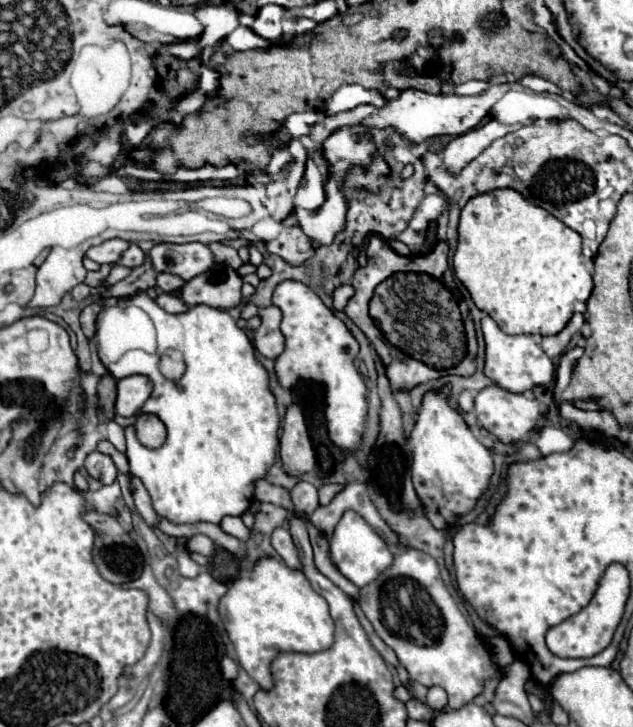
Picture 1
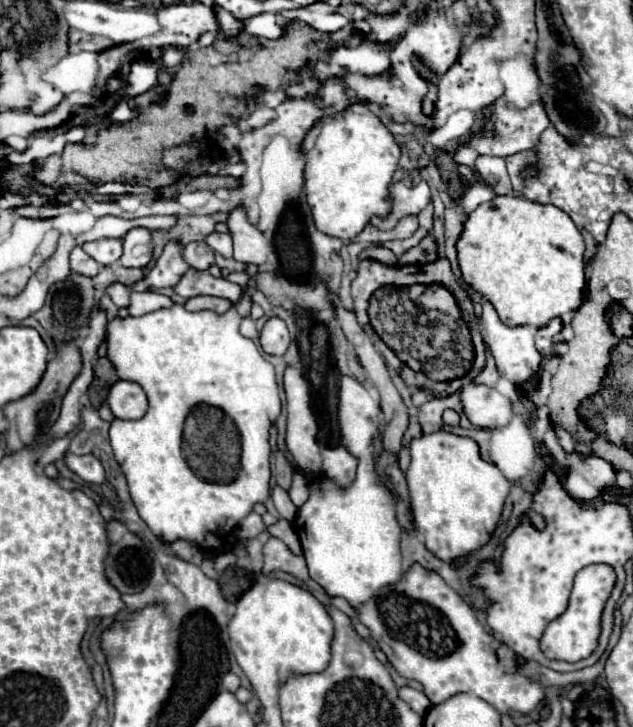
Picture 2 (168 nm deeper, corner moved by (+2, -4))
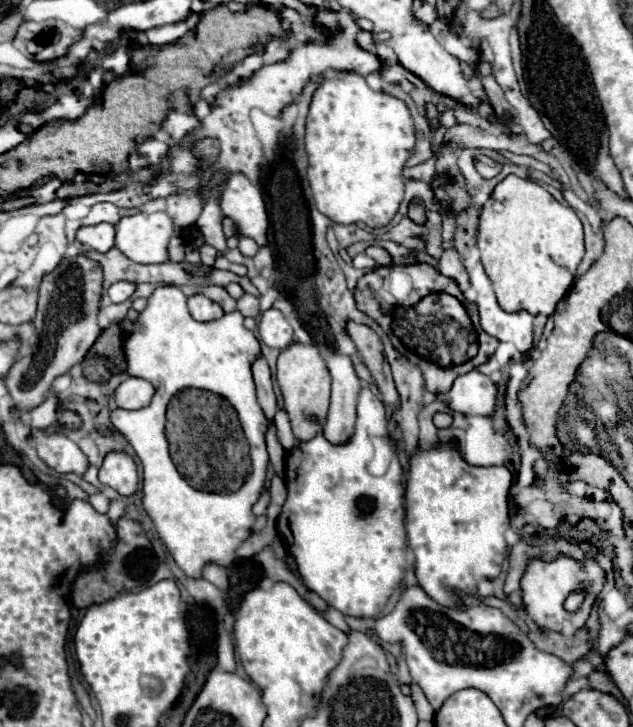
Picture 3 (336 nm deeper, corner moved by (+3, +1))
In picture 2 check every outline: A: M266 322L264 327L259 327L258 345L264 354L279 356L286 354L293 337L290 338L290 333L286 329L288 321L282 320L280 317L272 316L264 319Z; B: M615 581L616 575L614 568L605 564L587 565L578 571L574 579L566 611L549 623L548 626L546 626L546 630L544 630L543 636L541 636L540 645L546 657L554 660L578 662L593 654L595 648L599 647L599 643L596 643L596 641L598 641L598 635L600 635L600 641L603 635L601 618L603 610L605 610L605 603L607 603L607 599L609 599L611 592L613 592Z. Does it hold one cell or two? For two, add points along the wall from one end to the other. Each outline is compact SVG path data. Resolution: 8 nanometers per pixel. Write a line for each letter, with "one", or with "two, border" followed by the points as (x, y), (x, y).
A: one
B: one

